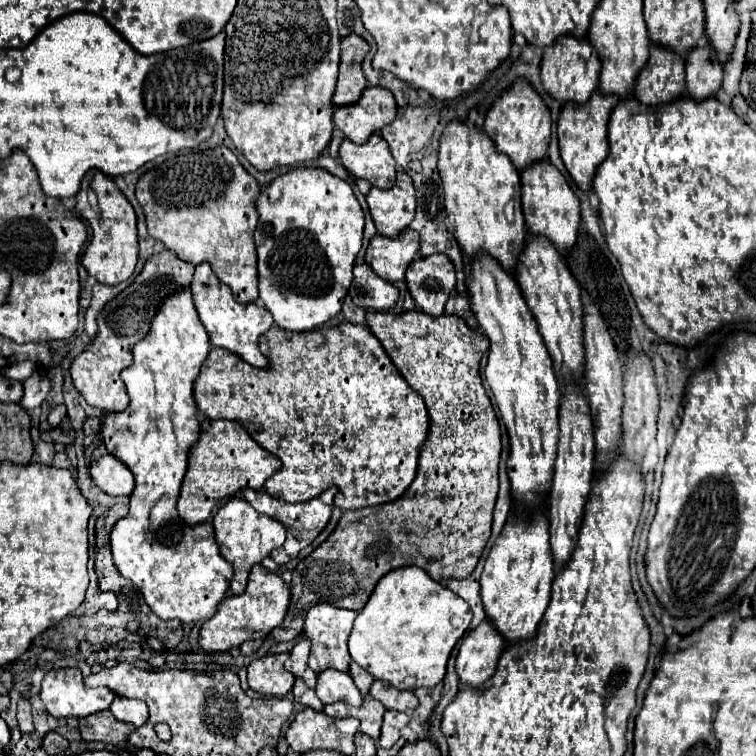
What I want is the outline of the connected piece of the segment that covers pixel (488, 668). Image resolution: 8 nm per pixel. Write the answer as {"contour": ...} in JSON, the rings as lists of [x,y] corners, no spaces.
{"contour":[[[487,620],[481,622],[463,638],[459,646],[455,662],[459,684],[463,688],[479,688],[495,672],[501,652],[503,638],[487,624]]]}

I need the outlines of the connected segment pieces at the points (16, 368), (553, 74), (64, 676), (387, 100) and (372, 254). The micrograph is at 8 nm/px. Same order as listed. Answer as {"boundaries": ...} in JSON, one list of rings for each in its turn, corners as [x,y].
{"boundaries":[[[[25,360],[25,362],[11,364],[11,366],[7,368],[7,376],[9,376],[11,380],[23,382],[23,380],[27,380],[35,370],[37,370],[37,364],[35,364],[33,360]]],[[[563,36],[563,40],[543,50],[541,82],[545,92],[557,102],[585,104],[591,98],[591,94],[597,90],[599,72],[601,72],[601,60],[595,48],[591,48],[589,40],[575,40],[573,36]]],[[[77,668],[51,670],[43,678],[41,700],[55,718],[83,718],[109,708],[115,694],[109,688],[87,688]]],[[[367,86],[359,102],[335,108],[333,124],[355,144],[365,144],[371,134],[391,124],[397,104],[391,92],[381,86]]],[[[405,230],[395,238],[373,236],[365,252],[367,264],[389,282],[405,280],[405,270],[419,252],[419,232]]]]}

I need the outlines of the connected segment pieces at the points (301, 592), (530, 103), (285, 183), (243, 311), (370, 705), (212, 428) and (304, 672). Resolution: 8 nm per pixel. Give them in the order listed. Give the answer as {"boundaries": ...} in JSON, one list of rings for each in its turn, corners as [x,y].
{"boundaries":[[[[369,310],[365,312],[365,320],[369,330],[379,338],[385,352],[401,370],[409,386],[423,396],[429,412],[429,434],[419,450],[417,476],[401,498],[383,506],[343,512],[335,532],[297,564],[291,580],[293,596],[287,620],[283,622],[283,626],[271,632],[271,636],[279,642],[293,640],[303,632],[305,614],[315,604],[329,602],[337,608],[361,610],[367,604],[375,584],[395,568],[415,564],[437,582],[467,578],[475,570],[491,534],[491,514],[499,488],[497,466],[501,454],[501,430],[479,376],[479,362],[489,350],[489,338],[469,328],[467,322],[459,316],[443,314],[439,318],[433,318],[419,310],[409,310],[397,316],[391,312]]],[[[517,80],[487,112],[485,134],[495,142],[495,148],[511,158],[513,166],[521,172],[527,166],[547,158],[551,138],[551,114],[543,98],[531,88],[529,82]]],[[[297,168],[275,178],[257,200],[259,222],[255,230],[259,300],[273,314],[279,328],[309,332],[341,312],[353,282],[353,264],[363,242],[363,210],[351,186],[321,168]]],[[[207,262],[197,264],[195,266],[195,276],[191,282],[191,292],[193,292],[193,300],[195,300],[195,308],[199,312],[199,318],[209,334],[209,342],[217,348],[225,348],[233,354],[237,354],[239,358],[243,358],[245,362],[249,362],[251,366],[267,366],[267,358],[261,354],[257,340],[261,334],[265,334],[271,326],[271,314],[257,302],[253,304],[239,304],[233,300],[231,288],[223,282],[219,282],[219,278],[213,274],[211,266]]],[[[365,696],[361,708],[355,710],[355,716],[361,720],[361,728],[359,730],[363,734],[371,736],[373,740],[377,740],[379,734],[381,734],[383,714],[385,714],[385,706],[379,700],[375,700],[371,696]]],[[[201,420],[199,440],[191,446],[187,472],[181,484],[181,494],[177,500],[179,518],[187,524],[199,524],[211,518],[211,512],[223,498],[235,496],[243,488],[261,490],[265,480],[281,468],[277,456],[261,448],[249,432],[231,420]]],[[[301,638],[295,648],[289,652],[289,660],[285,662],[285,668],[295,674],[297,678],[303,678],[305,684],[309,688],[315,688],[317,684],[317,674],[307,666],[307,658],[309,658],[309,648],[311,648],[311,642],[307,638]]]]}

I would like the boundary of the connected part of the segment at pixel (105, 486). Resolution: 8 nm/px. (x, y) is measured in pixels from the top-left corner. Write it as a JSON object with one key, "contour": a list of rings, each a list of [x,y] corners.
{"contour":[[[105,454],[93,460],[89,472],[93,482],[111,496],[129,496],[129,492],[135,488],[131,470],[113,454]]]}

